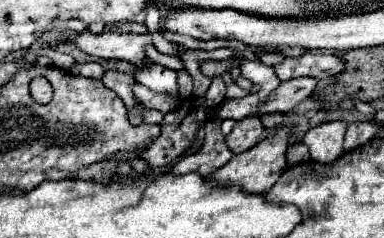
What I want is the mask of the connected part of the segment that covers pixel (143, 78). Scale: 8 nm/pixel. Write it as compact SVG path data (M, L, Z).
M149 63L147 67L143 67L141 71L137 69L137 83L149 87L151 91L157 93L169 93L169 95L177 95L179 93L179 85L177 85L177 71Z

